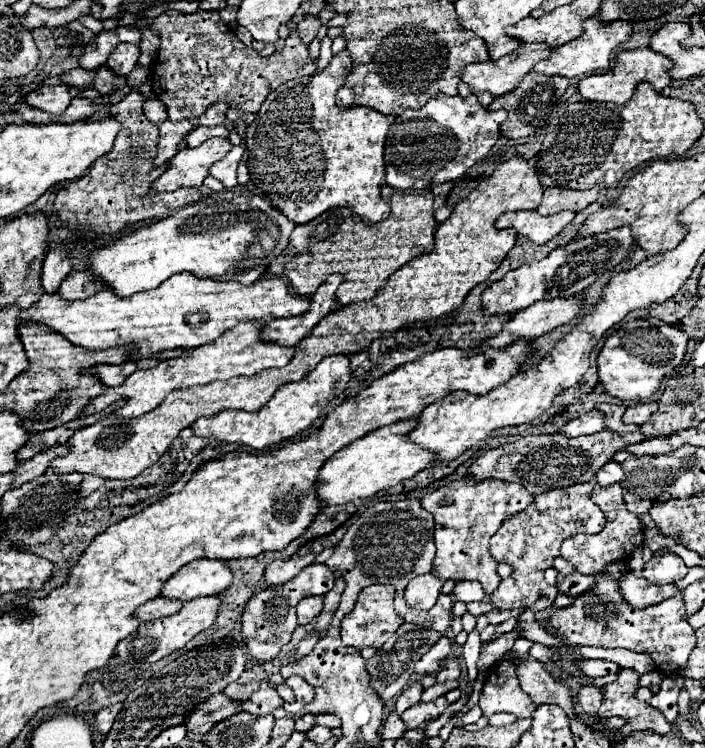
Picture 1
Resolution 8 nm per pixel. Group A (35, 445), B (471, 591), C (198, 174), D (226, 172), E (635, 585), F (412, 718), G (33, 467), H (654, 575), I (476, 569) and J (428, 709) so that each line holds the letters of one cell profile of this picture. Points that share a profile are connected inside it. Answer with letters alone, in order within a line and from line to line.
A
B
C
D
E
F J
G
H
I

